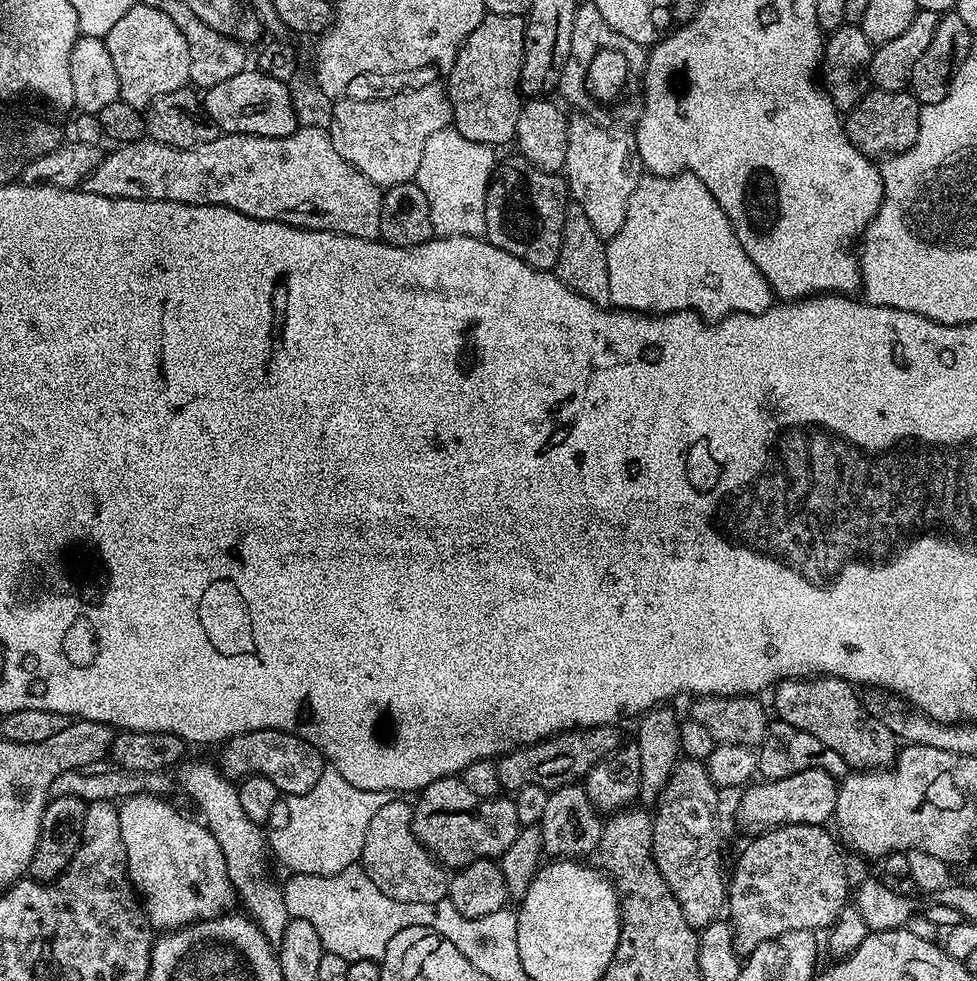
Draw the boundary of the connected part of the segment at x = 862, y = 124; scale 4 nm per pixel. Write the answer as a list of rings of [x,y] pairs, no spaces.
[[[881,88],[870,90],[843,117],[844,129],[862,155],[869,158],[887,157],[889,154],[903,152],[918,138],[920,129],[920,103],[911,91],[887,92]]]

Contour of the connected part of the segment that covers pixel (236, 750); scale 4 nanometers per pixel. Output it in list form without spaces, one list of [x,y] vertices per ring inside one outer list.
[[[273,728],[233,736],[219,752],[218,768],[225,776],[229,778],[265,776],[274,782],[278,792],[285,797],[301,796],[306,794],[306,790],[314,790],[314,782],[322,778],[326,767],[323,754],[310,742],[298,738],[293,732],[279,732]]]

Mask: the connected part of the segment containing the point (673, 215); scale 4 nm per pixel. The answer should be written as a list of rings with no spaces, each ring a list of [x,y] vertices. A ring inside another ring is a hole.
[[[681,174],[677,177],[645,175],[637,184],[634,194],[630,194],[630,202],[626,206],[626,222],[622,222],[622,230],[618,230],[618,234],[614,234],[610,238],[606,244],[606,270],[610,270],[610,298],[612,304],[625,313],[663,314],[674,312],[677,314],[695,314],[703,316],[709,322],[720,322],[723,321],[724,317],[732,316],[736,312],[762,316],[766,309],[773,307],[774,293],[772,288],[758,270],[758,266],[754,266],[754,262],[750,262],[750,254],[746,254],[746,250],[742,250],[738,238],[732,235],[732,223],[725,220],[722,206],[718,206],[716,199],[708,195],[703,182],[691,175]]]

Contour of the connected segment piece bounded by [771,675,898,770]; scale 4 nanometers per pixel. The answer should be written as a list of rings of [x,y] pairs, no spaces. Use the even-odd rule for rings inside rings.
[[[813,676],[811,678],[793,678],[782,680],[775,685],[771,693],[771,707],[776,707],[775,715],[785,720],[787,724],[798,726],[798,730],[806,730],[806,734],[814,734],[814,738],[826,742],[830,750],[842,754],[842,758],[852,770],[883,770],[896,763],[898,755],[898,741],[896,735],[885,726],[874,714],[870,714],[864,707],[864,701],[858,695],[857,689],[849,681],[841,680],[839,676]]]

